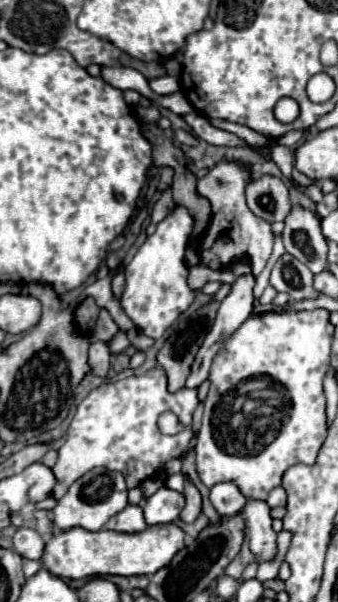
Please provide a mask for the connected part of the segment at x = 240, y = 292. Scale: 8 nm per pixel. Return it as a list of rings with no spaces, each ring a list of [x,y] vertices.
[[[242,275],[232,285],[230,295],[220,303],[214,325],[212,325],[210,333],[206,335],[206,339],[192,363],[192,371],[186,379],[188,389],[198,389],[210,377],[210,367],[212,367],[214,355],[222,349],[222,343],[226,343],[226,339],[234,331],[238,331],[238,327],[252,315],[252,301],[254,301],[252,287],[254,287],[254,277]]]

